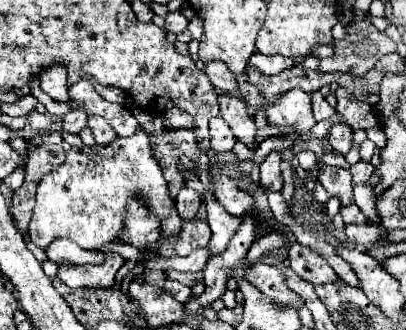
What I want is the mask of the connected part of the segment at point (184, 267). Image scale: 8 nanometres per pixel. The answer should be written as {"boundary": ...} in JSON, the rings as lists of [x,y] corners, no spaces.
{"boundary":[[[198,248],[192,254],[188,254],[186,258],[174,256],[174,258],[156,258],[156,260],[147,260],[144,263],[145,270],[166,270],[166,268],[174,268],[180,272],[200,272],[204,262],[208,262],[210,252],[208,248]]]}

